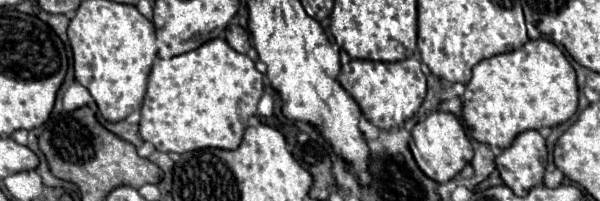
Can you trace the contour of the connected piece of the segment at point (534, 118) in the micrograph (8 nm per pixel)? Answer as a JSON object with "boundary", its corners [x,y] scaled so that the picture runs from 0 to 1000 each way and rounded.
{"boundary":[[[907,189],[880,199],[870,239],[827,269],[797,308],[787,338],[787,398],[777,418],[777,468],[770,488],[770,577],[783,647],[783,677],[803,716],[847,736],[853,697],[873,647],[900,647],[907,627],[930,627],[943,607],[963,537],[963,428],[960,368],[937,249]]]}

